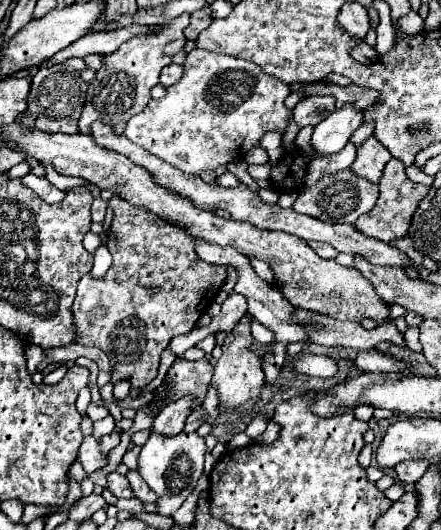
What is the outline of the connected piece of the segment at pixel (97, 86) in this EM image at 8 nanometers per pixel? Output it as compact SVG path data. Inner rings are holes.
M178 16L172 22L162 24L156 36L134 36L132 40L124 42L116 52L102 56L102 68L96 72L96 78L90 82L88 88L88 104L84 104L84 112L80 116L80 132L90 132L90 124L100 120L104 124L114 126L118 134L124 132L126 122L130 116L142 112L150 102L150 88L158 84L160 70L172 62L172 56L178 54L184 44L183 30L188 26L190 17Z

